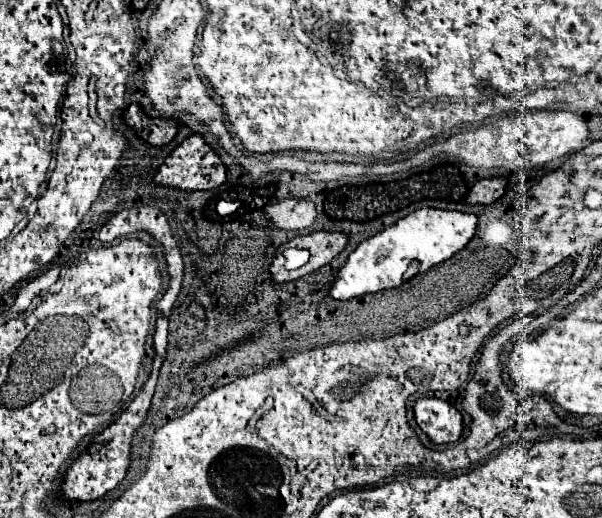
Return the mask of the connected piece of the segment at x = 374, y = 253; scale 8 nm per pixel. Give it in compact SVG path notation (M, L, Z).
M425 207L419 211L409 213L407 217L399 219L391 227L379 231L377 235L365 239L341 267L331 297L333 299L351 299L365 293L375 293L381 289L389 289L393 285L401 285L403 273L411 259L421 261L421 271L431 269L433 265L453 257L461 251L477 233L477 215L463 213L463 211L447 211L447 209L433 209Z

